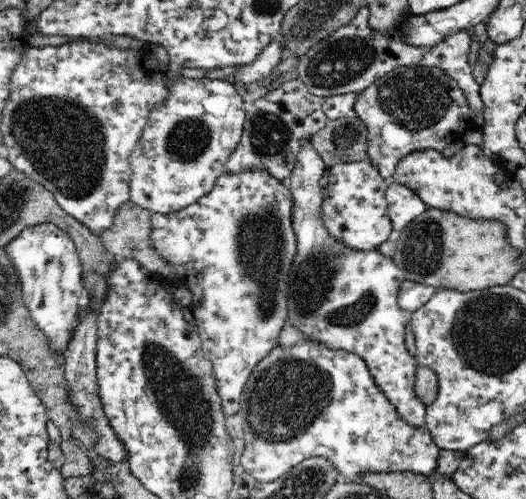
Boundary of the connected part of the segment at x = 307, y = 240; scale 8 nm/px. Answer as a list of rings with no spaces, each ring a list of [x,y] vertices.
[[[311,137],[301,139],[301,149],[297,153],[296,165],[287,179],[293,198],[292,226],[296,234],[297,251],[292,263],[291,277],[288,281],[288,316],[287,323],[297,327],[307,340],[317,341],[329,346],[329,349],[343,349],[364,358],[373,379],[388,396],[409,425],[424,426],[427,405],[416,396],[416,369],[418,361],[405,348],[405,327],[408,321],[403,317],[403,310],[398,305],[398,289],[405,281],[403,270],[397,267],[392,257],[387,257],[379,250],[354,251],[345,247],[331,236],[323,223],[321,203],[321,178],[327,167],[320,154],[312,146]]]

